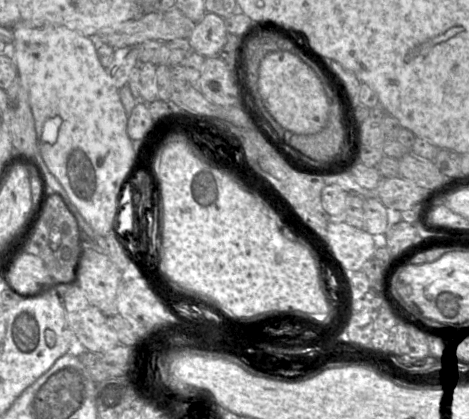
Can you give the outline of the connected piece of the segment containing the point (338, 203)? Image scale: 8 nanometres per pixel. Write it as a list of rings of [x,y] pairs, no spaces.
[[[326,185],[321,192],[321,202],[332,219],[343,220],[358,229],[364,229],[364,200],[356,195],[347,195],[337,185]]]

